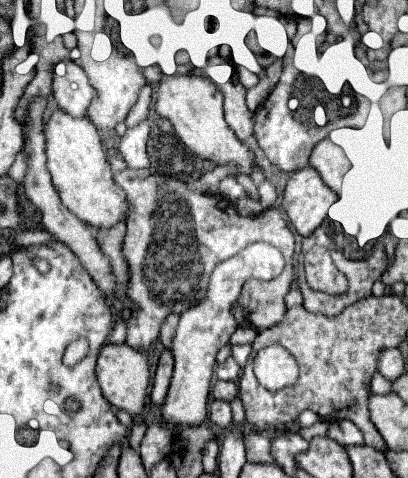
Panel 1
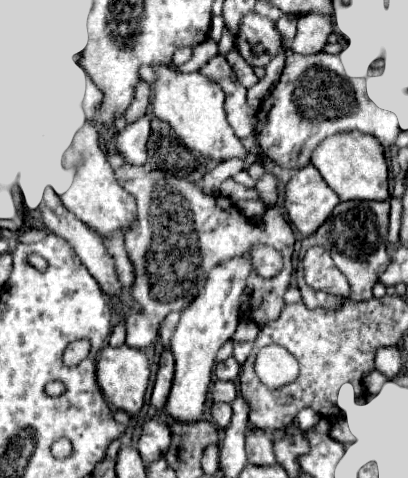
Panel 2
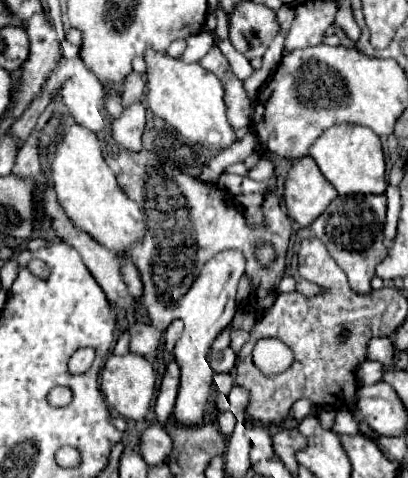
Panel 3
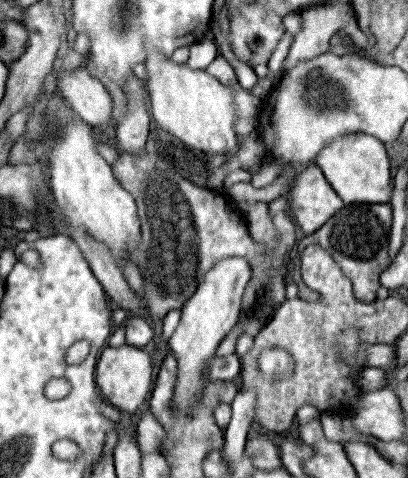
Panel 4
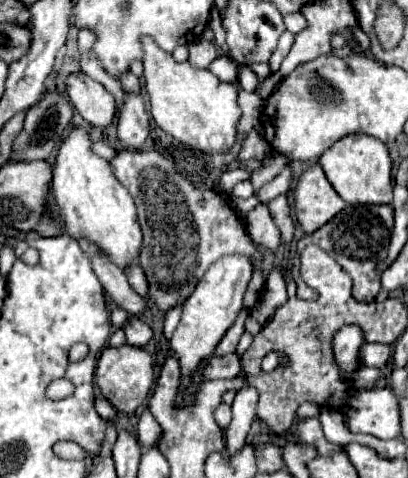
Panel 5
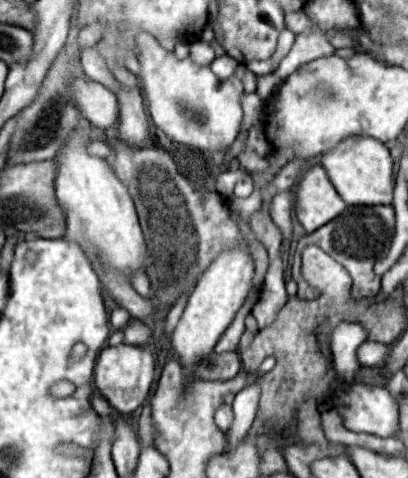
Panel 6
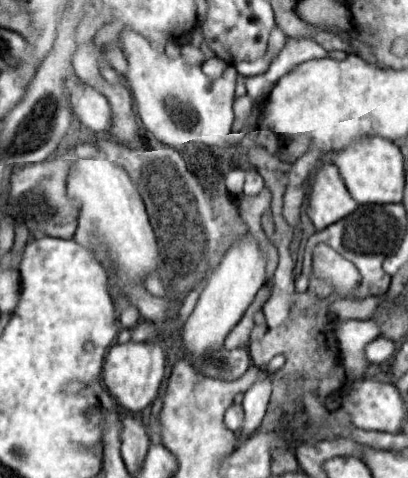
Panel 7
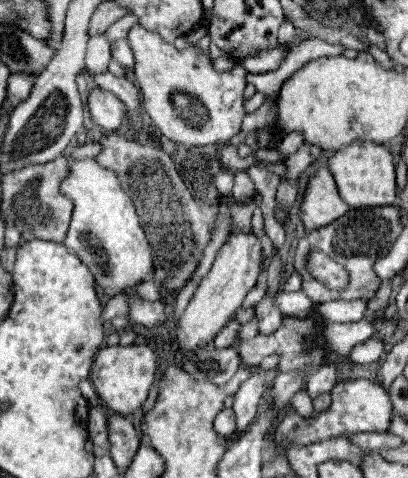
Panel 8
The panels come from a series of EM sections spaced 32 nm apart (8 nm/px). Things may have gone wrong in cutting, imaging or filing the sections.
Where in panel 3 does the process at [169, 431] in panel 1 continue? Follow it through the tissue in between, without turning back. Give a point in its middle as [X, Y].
[156, 445]

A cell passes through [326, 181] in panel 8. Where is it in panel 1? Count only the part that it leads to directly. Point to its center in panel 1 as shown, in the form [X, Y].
[307, 200]

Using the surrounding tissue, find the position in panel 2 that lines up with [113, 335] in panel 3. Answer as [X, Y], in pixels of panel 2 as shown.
[109, 327]

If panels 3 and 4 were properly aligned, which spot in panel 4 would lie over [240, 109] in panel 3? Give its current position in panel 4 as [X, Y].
[244, 117]

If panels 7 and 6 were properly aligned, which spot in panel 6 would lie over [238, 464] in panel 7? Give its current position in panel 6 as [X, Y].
[228, 466]

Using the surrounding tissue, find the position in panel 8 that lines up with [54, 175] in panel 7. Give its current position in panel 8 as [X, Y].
[44, 177]

